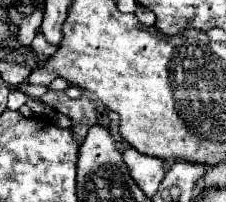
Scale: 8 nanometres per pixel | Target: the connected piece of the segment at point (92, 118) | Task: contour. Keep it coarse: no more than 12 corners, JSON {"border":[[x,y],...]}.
{"border":[[48,90],[40,102],[72,120],[72,134],[82,144],[98,122],[96,102]]}

